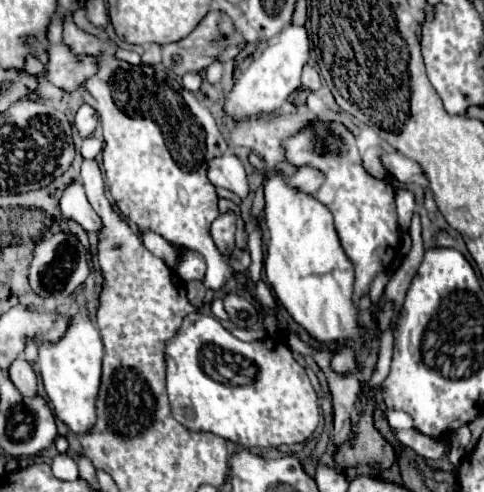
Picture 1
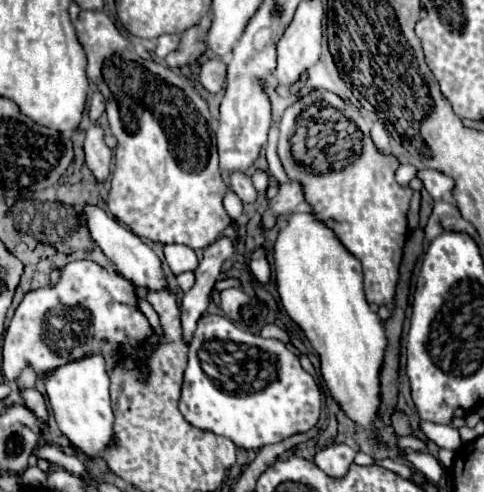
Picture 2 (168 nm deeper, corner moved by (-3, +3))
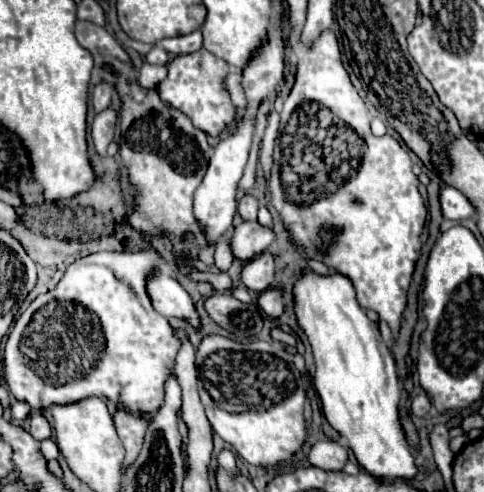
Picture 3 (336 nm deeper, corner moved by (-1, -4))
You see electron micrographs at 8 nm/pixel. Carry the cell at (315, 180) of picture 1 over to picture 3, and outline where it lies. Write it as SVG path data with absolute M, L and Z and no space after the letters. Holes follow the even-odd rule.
M242 222L240 226L234 228L232 254L240 260L250 260L262 254L272 240L274 234L270 226L262 226L258 222Z

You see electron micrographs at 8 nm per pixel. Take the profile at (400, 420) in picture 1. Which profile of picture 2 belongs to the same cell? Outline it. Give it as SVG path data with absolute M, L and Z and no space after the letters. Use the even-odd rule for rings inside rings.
M422 421L420 427L426 433L426 437L430 441L434 441L438 447L444 447L444 449L450 449L450 451L458 451L460 445L462 445L458 429L452 429L448 425L434 425L434 423L428 423L428 421Z

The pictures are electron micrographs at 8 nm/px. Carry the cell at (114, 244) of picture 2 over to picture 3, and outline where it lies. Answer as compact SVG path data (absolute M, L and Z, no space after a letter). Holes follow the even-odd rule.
M156 268L154 272L150 272L148 282L146 282L146 292L148 292L156 312L160 312L166 318L170 318L170 316L182 318L192 328L200 328L198 312L188 296L188 292L162 268Z

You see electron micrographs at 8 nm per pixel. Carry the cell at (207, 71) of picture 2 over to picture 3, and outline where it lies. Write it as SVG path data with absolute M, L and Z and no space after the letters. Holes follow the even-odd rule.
M230 70L226 74L226 80L224 80L224 88L226 92L230 94L230 100L232 104L242 110L246 106L246 100L244 100L244 92L242 92L242 86L240 86L240 70Z

